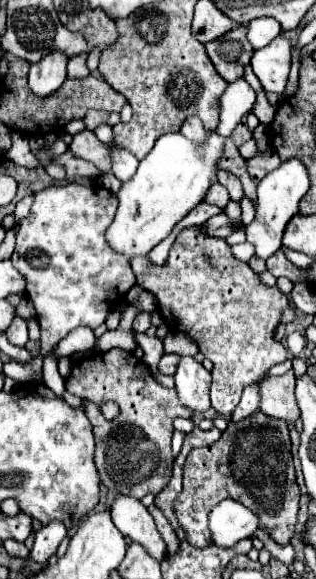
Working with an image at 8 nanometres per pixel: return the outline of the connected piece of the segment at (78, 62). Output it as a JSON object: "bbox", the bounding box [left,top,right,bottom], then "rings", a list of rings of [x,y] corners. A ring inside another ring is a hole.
{"bbox":[68,53,90,77],"rings":[[[80,53],[80,55],[72,55],[68,69],[70,69],[70,77],[86,77],[90,71],[86,67],[86,57],[88,53]]]}

